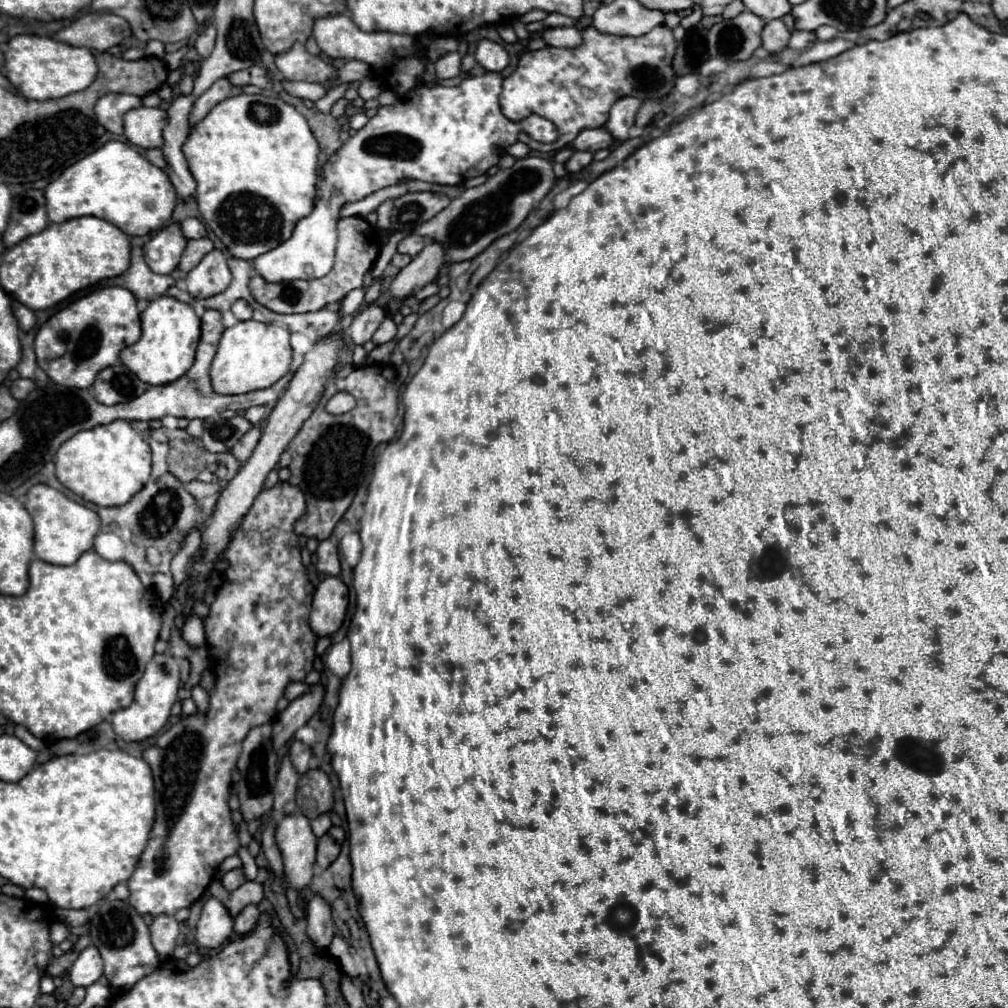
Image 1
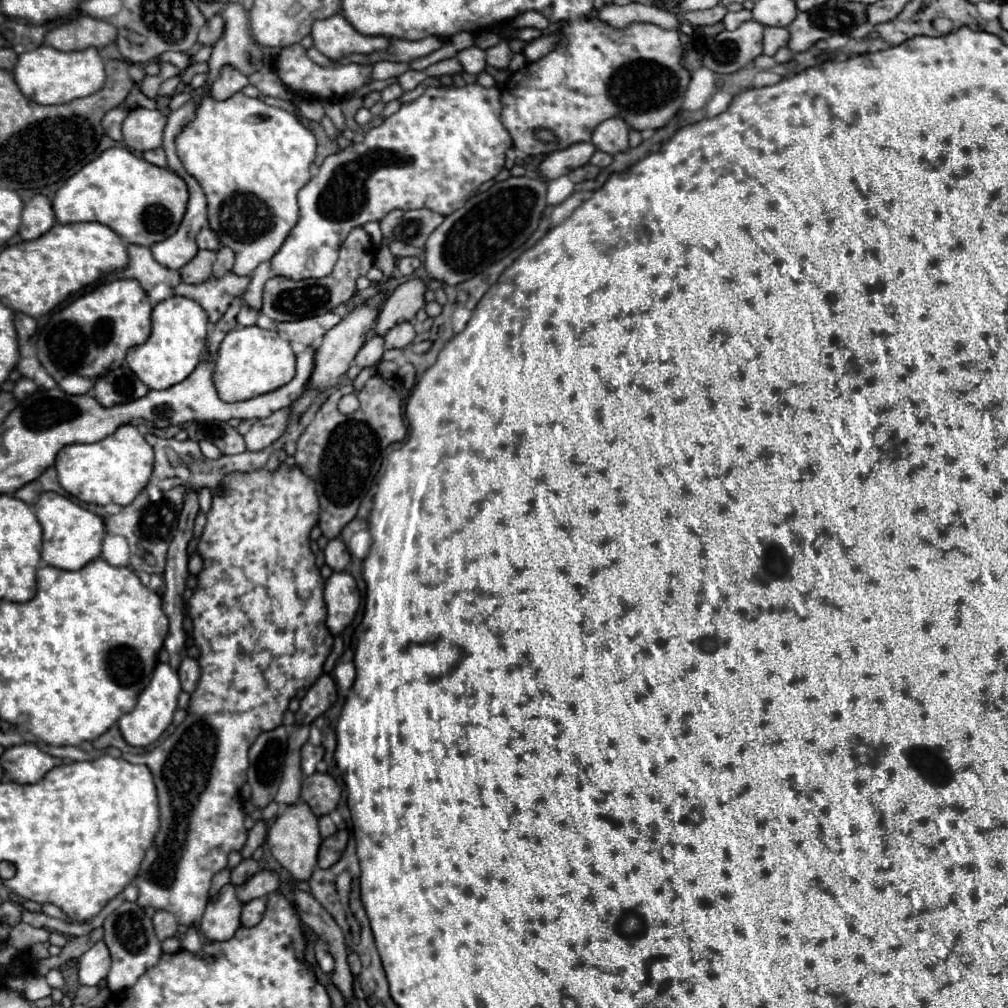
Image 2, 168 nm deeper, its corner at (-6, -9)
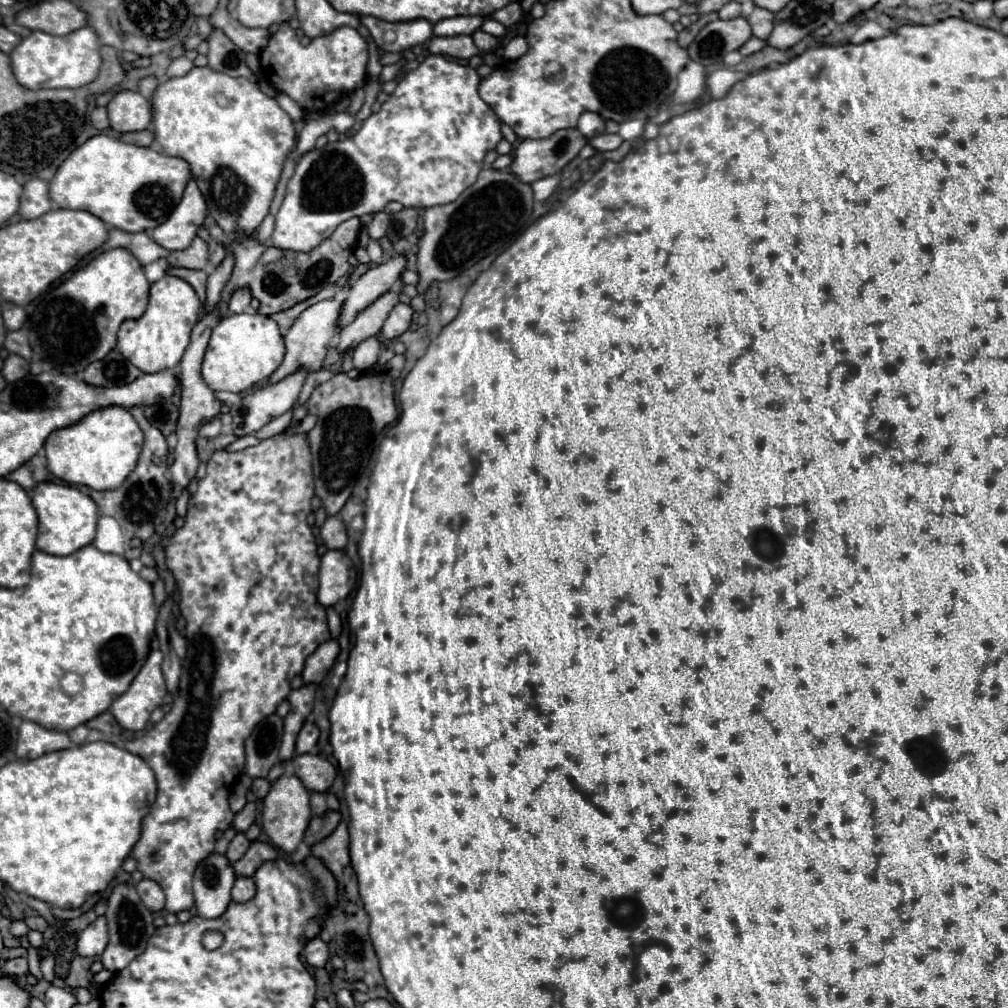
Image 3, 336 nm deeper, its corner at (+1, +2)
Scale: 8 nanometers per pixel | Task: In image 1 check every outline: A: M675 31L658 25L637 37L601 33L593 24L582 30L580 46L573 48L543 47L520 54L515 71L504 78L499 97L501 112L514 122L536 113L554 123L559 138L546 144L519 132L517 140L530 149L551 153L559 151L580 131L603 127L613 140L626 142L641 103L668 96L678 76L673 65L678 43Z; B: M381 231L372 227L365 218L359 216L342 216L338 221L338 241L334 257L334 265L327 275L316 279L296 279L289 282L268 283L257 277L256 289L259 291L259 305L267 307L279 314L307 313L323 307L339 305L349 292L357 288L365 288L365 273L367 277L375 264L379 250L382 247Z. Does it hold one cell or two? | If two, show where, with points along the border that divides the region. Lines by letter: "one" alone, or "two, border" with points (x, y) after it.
A: two, border (642, 101), (634, 96), (621, 96), (608, 110), (603, 126)
B: one

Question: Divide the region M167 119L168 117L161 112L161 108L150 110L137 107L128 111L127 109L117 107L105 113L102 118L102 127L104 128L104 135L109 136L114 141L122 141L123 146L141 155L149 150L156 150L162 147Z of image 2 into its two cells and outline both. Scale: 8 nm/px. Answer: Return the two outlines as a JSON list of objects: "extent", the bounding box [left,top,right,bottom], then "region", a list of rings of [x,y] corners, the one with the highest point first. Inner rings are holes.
[{"extent":[102,107,129,141],"region":[[[121,107],[112,108],[109,112],[106,112],[102,118],[104,135],[109,136],[114,141],[122,141],[122,125],[128,114],[129,111]]]},{"extent":[122,107,167,155],"region":[[[137,107],[130,110],[122,125],[123,146],[139,155],[162,147],[167,119],[161,108]]]}]

